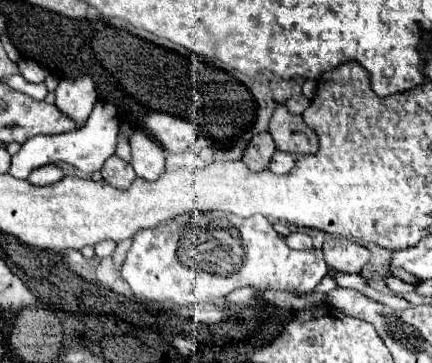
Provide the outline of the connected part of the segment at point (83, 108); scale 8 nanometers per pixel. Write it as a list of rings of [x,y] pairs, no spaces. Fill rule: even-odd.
[[[89,75],[61,79],[55,89],[55,105],[71,119],[85,123],[97,103],[95,81]]]

